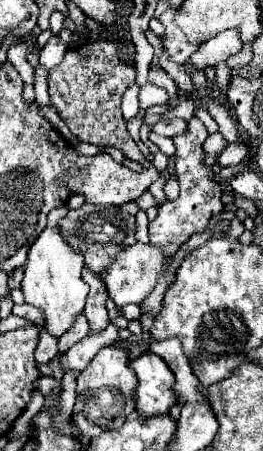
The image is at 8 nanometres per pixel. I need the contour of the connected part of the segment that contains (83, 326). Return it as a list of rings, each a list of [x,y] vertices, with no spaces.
[[[79,313],[77,317],[75,317],[75,323],[71,325],[71,329],[65,333],[65,335],[61,335],[61,339],[59,339],[59,353],[65,353],[69,347],[73,347],[79,339],[83,339],[87,333],[89,333],[89,327],[87,327],[89,323],[87,323],[87,319],[85,319],[85,315],[83,313]]]

